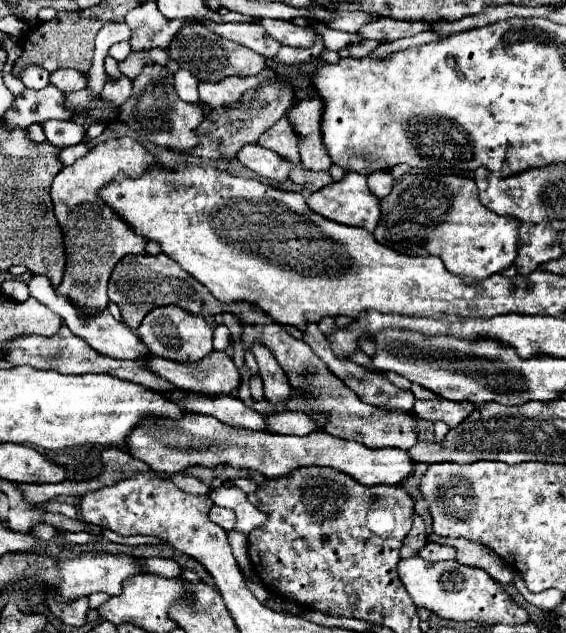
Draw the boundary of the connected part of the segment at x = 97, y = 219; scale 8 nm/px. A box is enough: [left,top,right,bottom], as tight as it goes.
[50,136,156,316]

